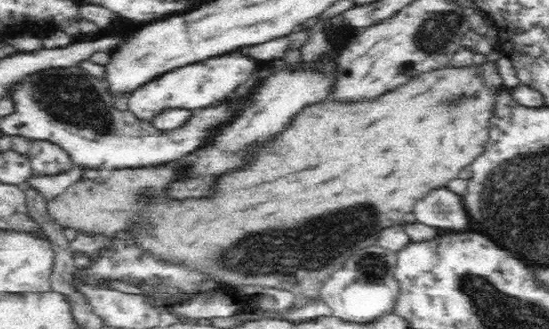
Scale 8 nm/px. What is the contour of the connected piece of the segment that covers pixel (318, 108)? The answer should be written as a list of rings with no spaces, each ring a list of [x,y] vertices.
[[[479,66],[467,67],[447,67],[438,71],[427,72],[427,76],[417,76],[415,80],[409,80],[407,84],[403,84],[403,88],[395,88],[393,92],[387,92],[375,100],[363,100],[363,102],[337,102],[331,100],[331,97],[325,101],[315,102],[313,106],[303,108],[293,124],[289,124],[287,130],[283,130],[273,142],[263,144],[257,148],[255,156],[249,156],[249,164],[241,170],[235,172],[227,172],[225,176],[217,178],[217,188],[213,190],[213,194],[209,198],[187,198],[187,200],[171,200],[167,196],[167,188],[177,182],[183,174],[185,174],[185,166],[175,162],[175,164],[165,164],[165,166],[151,166],[151,168],[127,168],[127,170],[111,170],[111,176],[107,180],[87,180],[81,178],[79,182],[71,184],[63,194],[50,198],[47,201],[47,212],[53,218],[53,222],[57,222],[59,226],[64,228],[73,228],[78,234],[103,234],[107,238],[115,238],[119,232],[127,232],[131,234],[133,242],[137,244],[139,250],[143,252],[151,252],[153,256],[157,256],[159,260],[171,262],[171,264],[183,264],[183,266],[191,266],[193,270],[201,272],[204,280],[213,280],[215,282],[225,282],[219,284],[225,290],[238,290],[239,288],[231,288],[231,286],[263,286],[263,288],[289,290],[296,297],[307,299],[319,299],[321,282],[327,280],[327,276],[331,276],[331,272],[337,272],[341,267],[345,266],[347,260],[351,257],[353,250],[358,250],[363,247],[373,246],[379,240],[379,232],[393,226],[395,224],[395,210],[399,212],[413,212],[413,206],[417,200],[421,200],[427,192],[431,192],[433,188],[441,188],[445,186],[449,180],[457,178],[461,168],[465,168],[467,164],[471,164],[485,148],[487,142],[487,130],[489,130],[489,118],[491,118],[491,104],[495,104],[495,94],[498,91],[504,90],[504,87],[493,89],[488,87],[482,75],[478,74]]]

